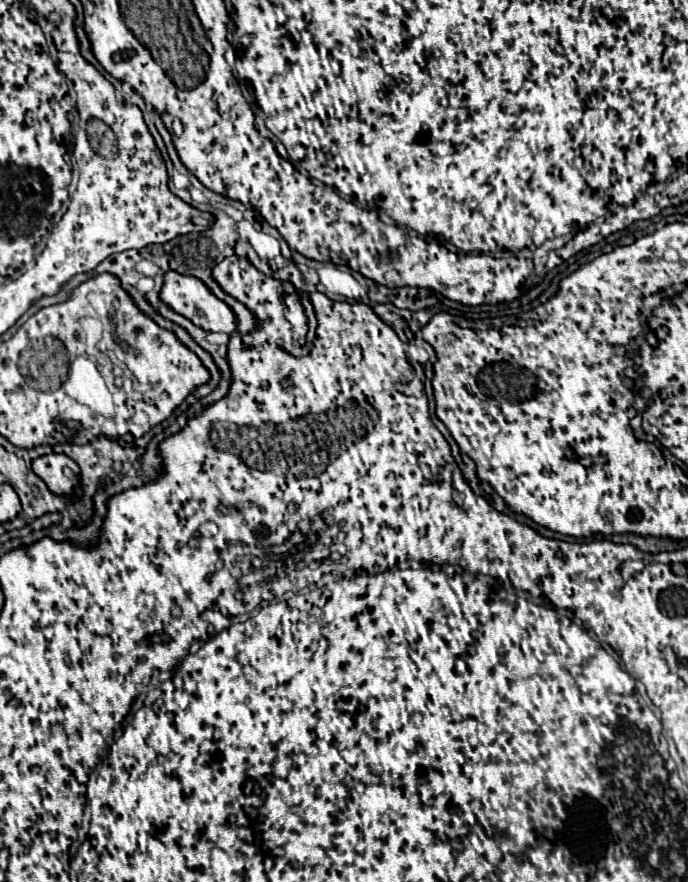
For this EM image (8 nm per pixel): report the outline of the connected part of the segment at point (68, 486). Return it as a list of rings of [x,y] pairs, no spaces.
[[[43,455],[33,461],[33,471],[55,495],[73,495],[79,485],[79,467],[67,455]]]

